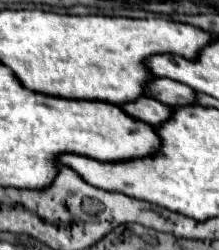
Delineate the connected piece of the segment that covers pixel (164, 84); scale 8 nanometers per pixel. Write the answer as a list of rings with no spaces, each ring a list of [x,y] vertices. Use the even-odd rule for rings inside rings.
[[[155,79],[149,87],[147,87],[147,95],[151,95],[153,99],[171,105],[171,107],[185,107],[185,105],[193,105],[197,103],[197,93],[193,89],[189,89],[187,85],[181,85],[177,81],[169,81],[169,79]]]

